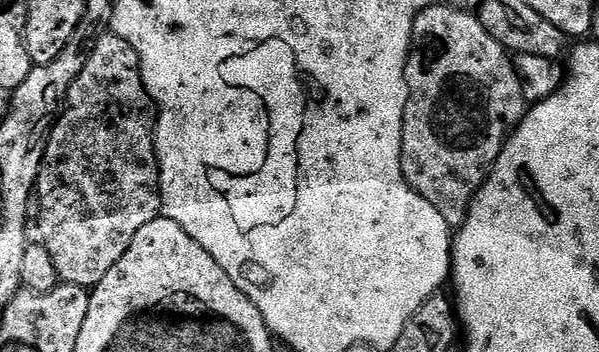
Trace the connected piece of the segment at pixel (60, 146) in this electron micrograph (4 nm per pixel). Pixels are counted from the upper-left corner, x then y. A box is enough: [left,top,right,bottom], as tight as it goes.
[35,35,161,290]

